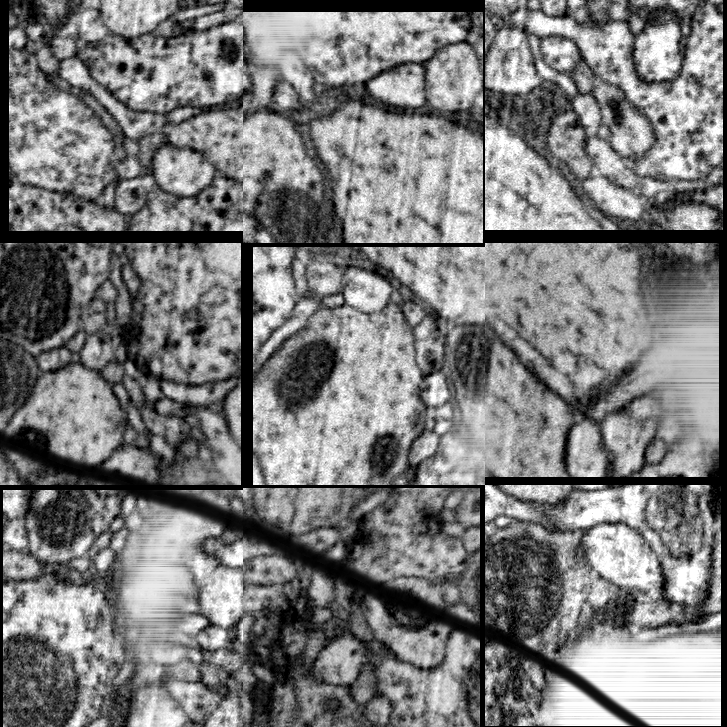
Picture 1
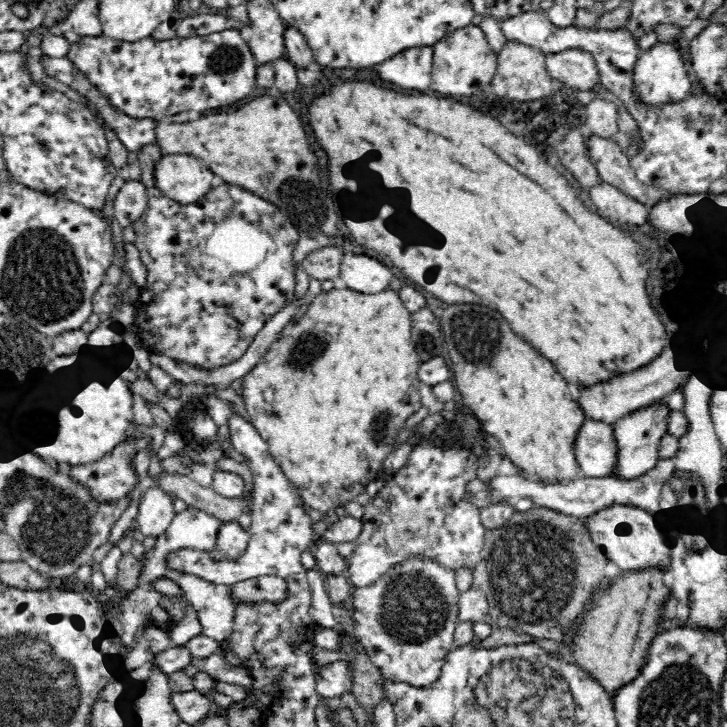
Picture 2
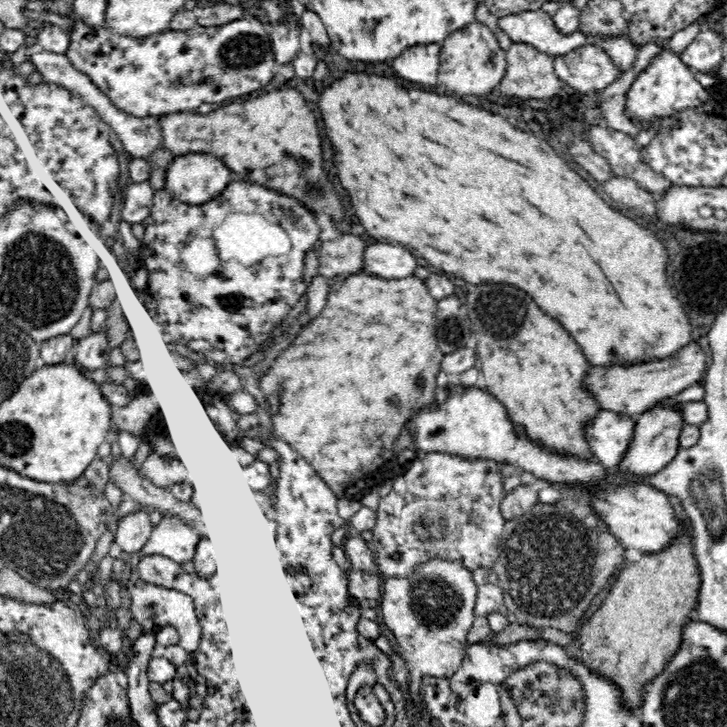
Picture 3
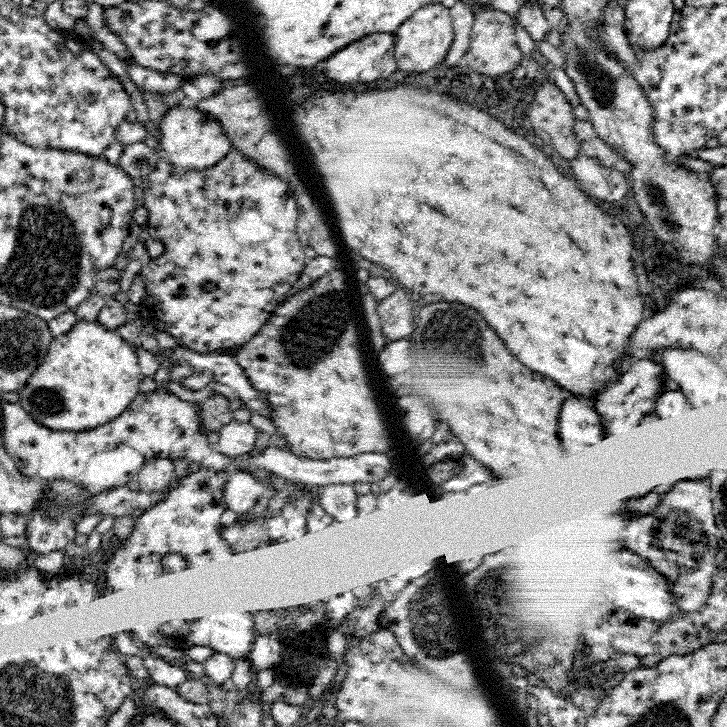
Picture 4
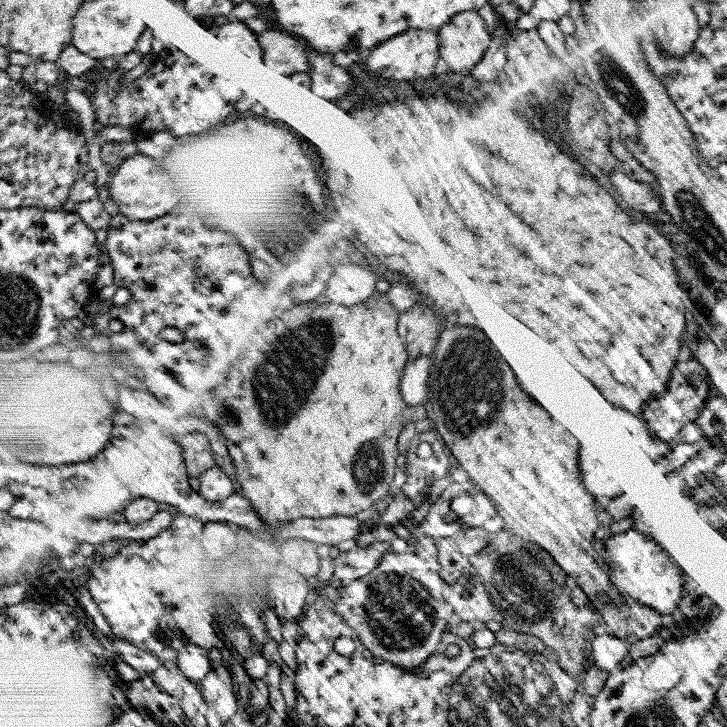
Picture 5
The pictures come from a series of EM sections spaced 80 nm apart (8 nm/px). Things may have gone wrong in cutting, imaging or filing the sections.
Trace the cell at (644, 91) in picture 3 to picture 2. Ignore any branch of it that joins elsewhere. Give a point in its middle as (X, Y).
(660, 77)

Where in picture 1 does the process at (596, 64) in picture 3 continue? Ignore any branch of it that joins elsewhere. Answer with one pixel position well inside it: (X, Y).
(561, 54)

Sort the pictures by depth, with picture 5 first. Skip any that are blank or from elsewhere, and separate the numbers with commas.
5, 4, 1, 2, 3

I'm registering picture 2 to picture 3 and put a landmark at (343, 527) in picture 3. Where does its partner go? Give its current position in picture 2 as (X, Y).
(321, 537)

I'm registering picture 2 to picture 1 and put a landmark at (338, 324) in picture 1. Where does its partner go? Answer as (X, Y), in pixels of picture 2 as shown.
(333, 310)

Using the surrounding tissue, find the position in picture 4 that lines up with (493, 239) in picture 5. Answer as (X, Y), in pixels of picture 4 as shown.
(459, 232)

